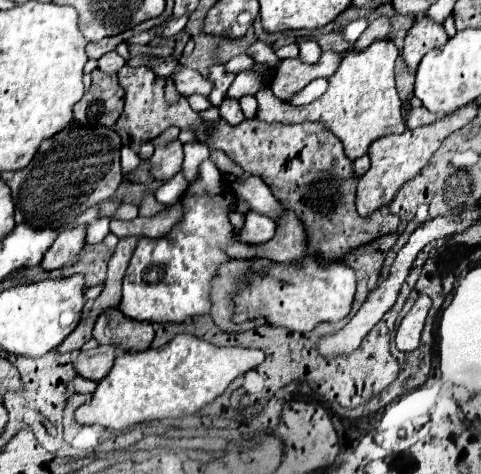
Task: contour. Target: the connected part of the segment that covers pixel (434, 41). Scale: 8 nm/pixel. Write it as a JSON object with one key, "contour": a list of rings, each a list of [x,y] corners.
{"contour":[[[423,18],[419,22],[415,22],[411,26],[411,30],[407,32],[407,38],[405,38],[405,48],[401,52],[407,68],[411,72],[417,70],[417,64],[421,62],[421,58],[431,52],[433,48],[441,48],[441,44],[445,44],[447,34],[443,30],[443,24],[437,24],[429,18]]]}

